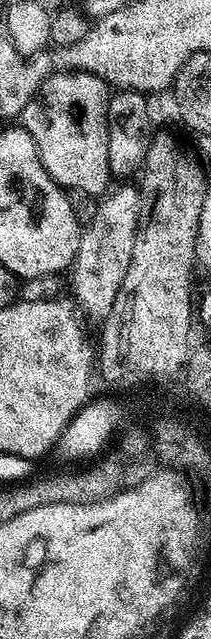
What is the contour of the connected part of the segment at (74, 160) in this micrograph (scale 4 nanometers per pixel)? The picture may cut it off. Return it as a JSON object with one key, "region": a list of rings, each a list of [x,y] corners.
{"region":[[[80,69],[61,71],[53,75],[45,84],[36,88],[32,101],[22,109],[19,116],[20,126],[35,141],[35,149],[39,149],[39,157],[43,161],[43,169],[63,189],[70,192],[82,191],[85,195],[101,197],[110,190],[111,176],[109,158],[107,157],[107,109],[109,108],[110,88],[97,75]]]}

